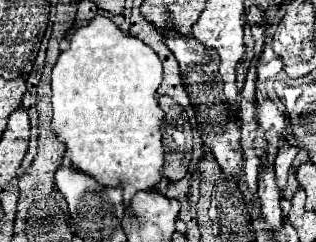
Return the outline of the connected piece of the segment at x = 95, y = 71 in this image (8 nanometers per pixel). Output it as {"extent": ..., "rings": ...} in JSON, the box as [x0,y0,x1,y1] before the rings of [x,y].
{"extent":[53,16,165,208],"rings":[[[97,16],[87,26],[75,30],[69,50],[61,52],[53,68],[53,134],[65,144],[67,156],[75,170],[93,176],[105,188],[123,188],[125,208],[129,208],[131,198],[137,192],[155,192],[163,178],[165,150],[161,144],[161,124],[165,114],[157,104],[157,88],[161,80],[163,66],[159,56],[139,38],[123,34],[105,16]]]}

